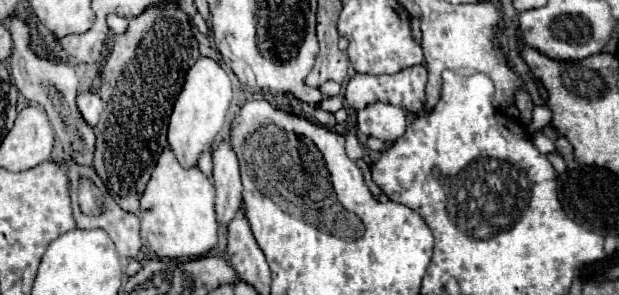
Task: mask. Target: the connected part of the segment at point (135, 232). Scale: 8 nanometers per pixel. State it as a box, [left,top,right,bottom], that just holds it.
[73,194,141,258]

